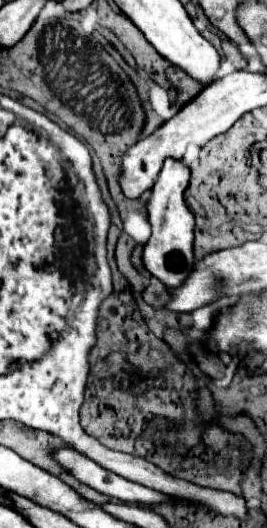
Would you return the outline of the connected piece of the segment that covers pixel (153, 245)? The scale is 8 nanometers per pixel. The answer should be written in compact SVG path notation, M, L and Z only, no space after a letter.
M165 160L163 170L151 190L151 198L147 202L147 216L151 224L151 236L143 246L143 264L145 268L159 278L165 286L179 286L193 270L193 230L195 218L183 200L183 192L189 184L189 168L185 168L177 160Z

